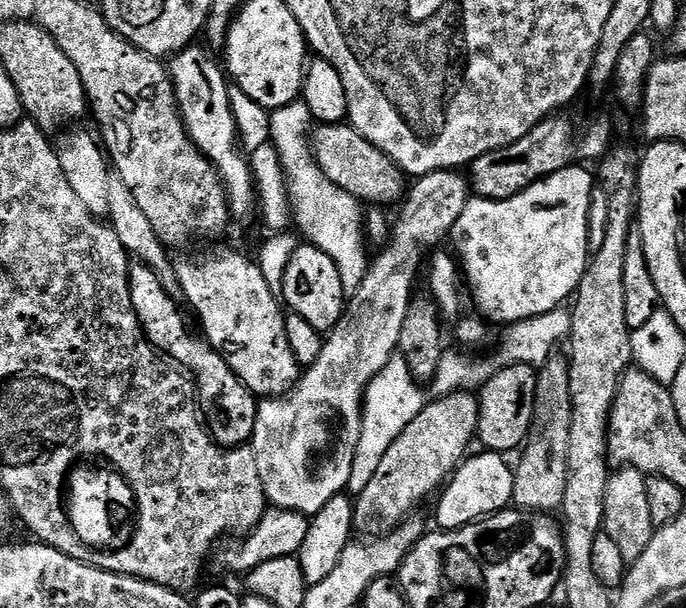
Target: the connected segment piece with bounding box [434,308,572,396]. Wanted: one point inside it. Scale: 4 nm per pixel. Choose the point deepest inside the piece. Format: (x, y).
(532, 341)

